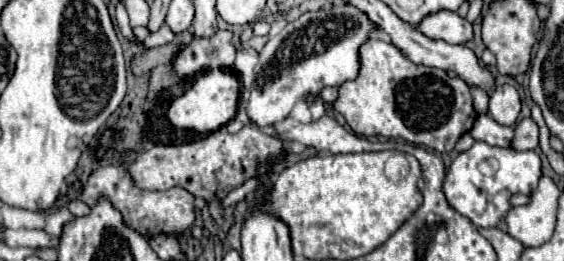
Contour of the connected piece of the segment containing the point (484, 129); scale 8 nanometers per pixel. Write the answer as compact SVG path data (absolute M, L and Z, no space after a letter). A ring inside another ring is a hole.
M479 115L477 121L473 123L469 135L475 141L483 141L487 145L495 147L509 147L509 141L513 137L513 127L499 125L491 115Z

